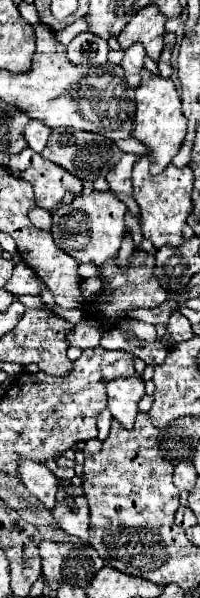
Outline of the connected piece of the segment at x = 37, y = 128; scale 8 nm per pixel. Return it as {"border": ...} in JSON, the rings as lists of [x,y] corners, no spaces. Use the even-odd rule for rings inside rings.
{"border":[[[30,121],[26,125],[26,141],[38,153],[42,153],[42,147],[46,147],[50,133],[52,133],[52,129],[42,121]]]}

